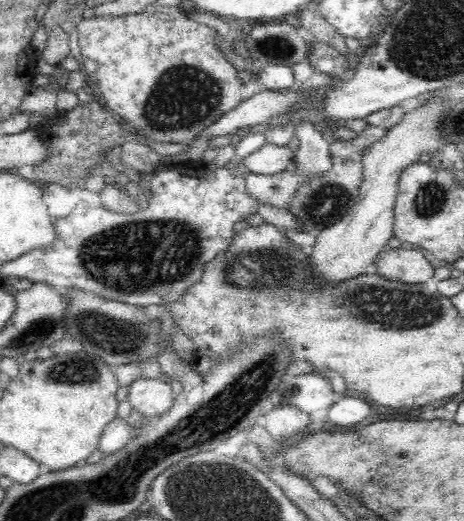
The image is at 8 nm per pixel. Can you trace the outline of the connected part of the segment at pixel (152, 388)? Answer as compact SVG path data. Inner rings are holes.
M138 378L129 385L127 400L132 409L139 411L146 419L170 409L175 393L171 385L157 378Z

